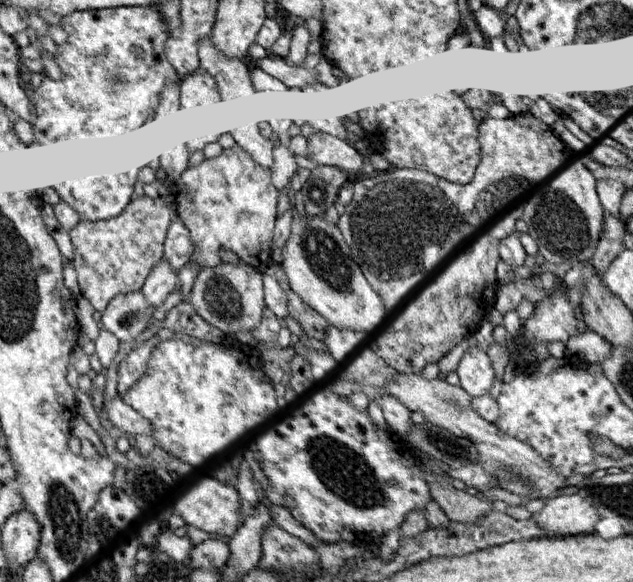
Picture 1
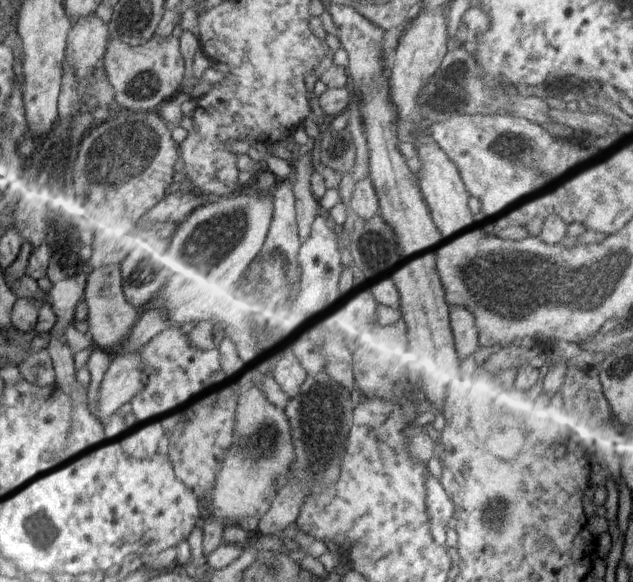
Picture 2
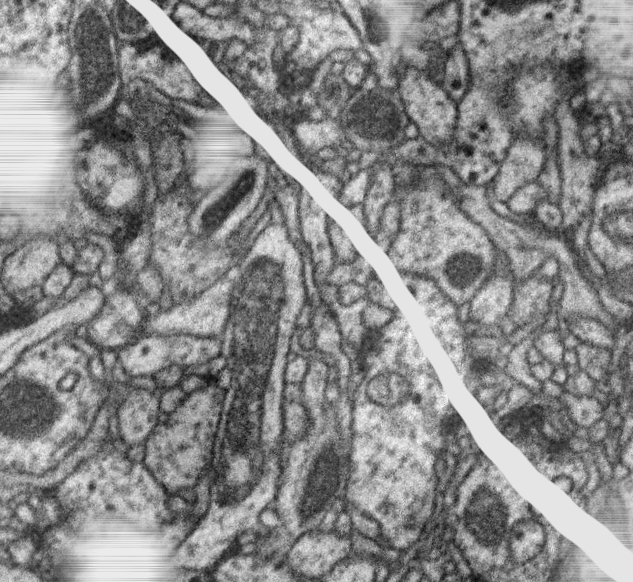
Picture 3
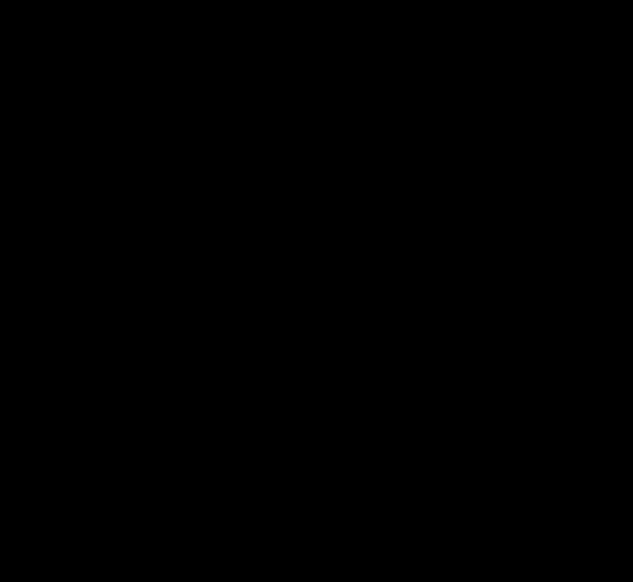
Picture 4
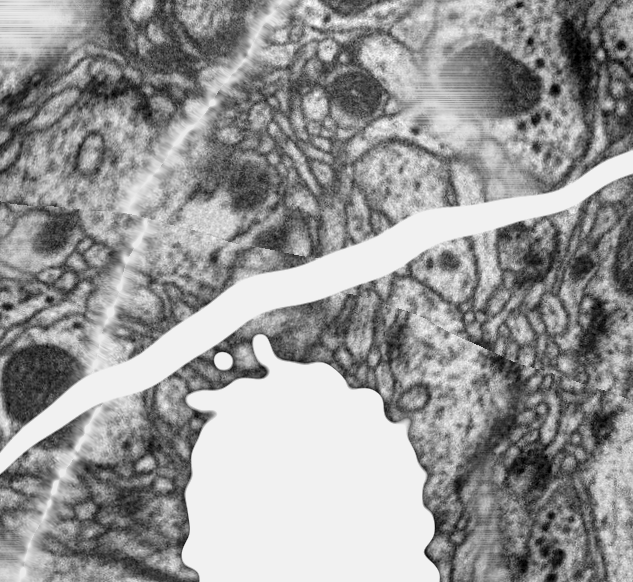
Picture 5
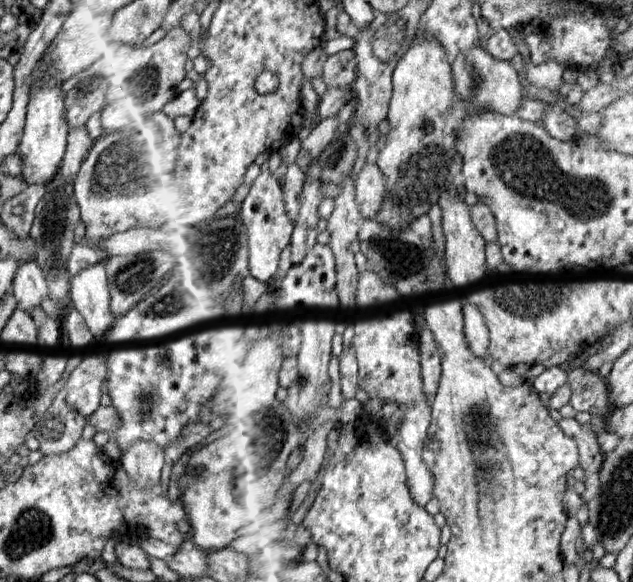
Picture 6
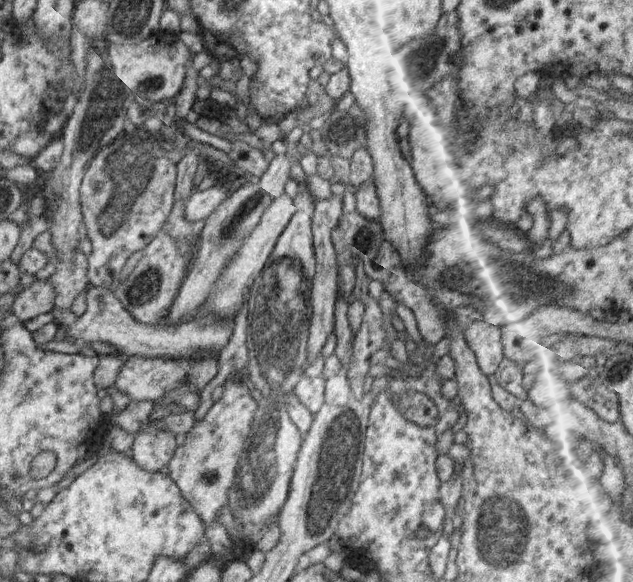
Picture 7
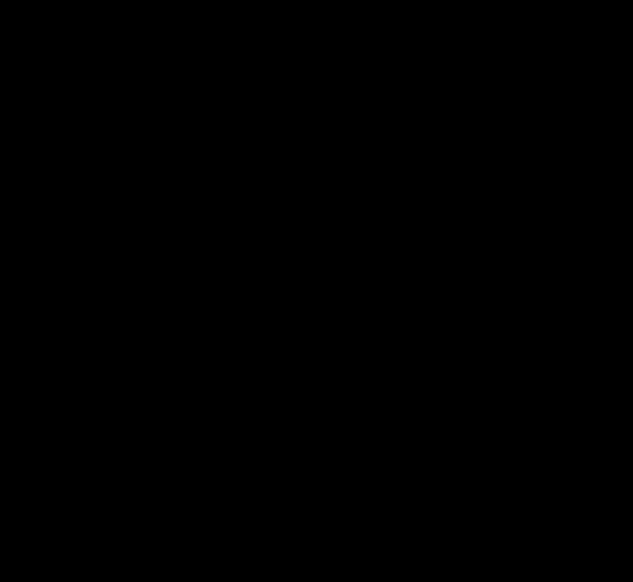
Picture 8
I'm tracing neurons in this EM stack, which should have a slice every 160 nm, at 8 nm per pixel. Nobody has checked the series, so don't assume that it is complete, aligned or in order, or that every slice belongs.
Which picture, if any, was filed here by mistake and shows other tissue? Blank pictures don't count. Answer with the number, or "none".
none

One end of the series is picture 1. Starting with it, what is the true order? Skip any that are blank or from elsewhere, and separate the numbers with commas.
1, 5, 3, 7, 2, 6

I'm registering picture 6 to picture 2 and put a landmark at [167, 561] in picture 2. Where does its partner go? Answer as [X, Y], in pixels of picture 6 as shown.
[160, 564]

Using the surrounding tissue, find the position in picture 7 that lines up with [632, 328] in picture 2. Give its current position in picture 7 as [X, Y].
[623, 329]

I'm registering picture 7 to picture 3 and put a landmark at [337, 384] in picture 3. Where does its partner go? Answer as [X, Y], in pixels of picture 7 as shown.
[355, 396]

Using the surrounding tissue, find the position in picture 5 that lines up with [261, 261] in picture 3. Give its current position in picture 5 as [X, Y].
[257, 227]

